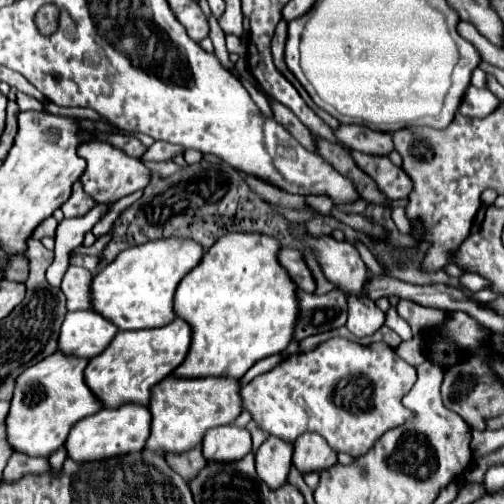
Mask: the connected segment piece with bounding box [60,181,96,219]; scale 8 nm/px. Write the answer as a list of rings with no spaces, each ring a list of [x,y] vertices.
[[[78,181],[74,187],[72,187],[72,195],[70,199],[60,207],[64,211],[64,217],[72,219],[72,217],[84,217],[92,207],[94,207],[94,199],[90,195],[84,193],[82,189],[82,183]]]

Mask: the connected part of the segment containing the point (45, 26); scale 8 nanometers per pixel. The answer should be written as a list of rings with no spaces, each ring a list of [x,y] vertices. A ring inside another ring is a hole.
[[[53,4],[44,5],[36,13],[35,22],[42,35],[54,33],[58,27],[58,7]]]

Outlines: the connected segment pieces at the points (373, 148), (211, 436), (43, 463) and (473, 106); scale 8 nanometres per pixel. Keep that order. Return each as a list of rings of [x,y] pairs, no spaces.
[[[340,125],[334,133],[336,139],[350,151],[360,151],[366,155],[388,155],[394,149],[390,133],[378,133],[364,125]]]
[[[236,425],[214,427],[204,437],[206,461],[238,461],[252,451],[252,435]]]
[[[12,453],[6,469],[4,469],[4,481],[14,481],[24,477],[26,473],[48,473],[50,463],[46,457],[26,457],[26,453]]]
[[[470,87],[460,105],[460,113],[470,119],[488,117],[490,113],[494,113],[494,109],[498,109],[498,105],[500,105],[500,99],[492,91]]]

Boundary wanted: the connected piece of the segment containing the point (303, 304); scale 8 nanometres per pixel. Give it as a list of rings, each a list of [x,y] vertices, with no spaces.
[[[340,289],[326,295],[310,295],[300,291],[300,321],[296,327],[296,341],[302,341],[310,335],[324,333],[346,325],[348,301],[346,293]]]

